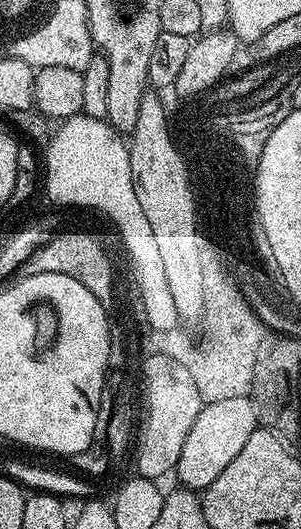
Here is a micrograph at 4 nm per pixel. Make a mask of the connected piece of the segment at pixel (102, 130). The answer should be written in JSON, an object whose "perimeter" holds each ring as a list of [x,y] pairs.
{"perimeter":[[[86,114],[72,115],[55,128],[46,147],[48,156],[43,157],[42,167],[48,176],[43,176],[42,187],[56,203],[65,203],[68,207],[93,207],[96,211],[105,211],[118,229],[124,230],[125,239],[132,248],[139,272],[134,283],[140,286],[140,307],[144,310],[144,319],[151,330],[174,329],[180,323],[169,282],[166,281],[165,267],[161,253],[154,241],[153,230],[142,213],[134,193],[134,181],[131,179],[129,144],[104,119],[95,119]]]}

